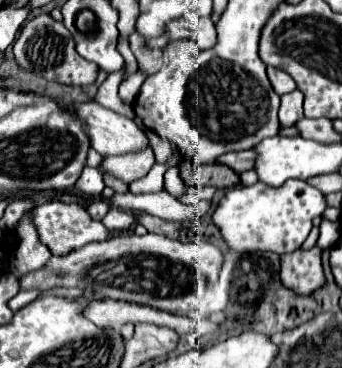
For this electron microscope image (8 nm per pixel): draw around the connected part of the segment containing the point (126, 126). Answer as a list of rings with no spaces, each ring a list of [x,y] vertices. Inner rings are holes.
[[[97,101],[73,103],[73,113],[85,121],[91,147],[103,157],[129,153],[141,149],[141,145],[149,145],[145,133],[133,119],[105,109]]]

